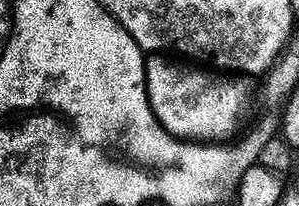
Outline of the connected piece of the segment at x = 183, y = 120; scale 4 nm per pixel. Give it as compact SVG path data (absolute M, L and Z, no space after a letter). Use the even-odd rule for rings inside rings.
M151 54L146 57L147 63L147 97L149 98L149 102L151 103L151 109L155 112L155 117L158 118L160 124L162 124L168 131L171 132L172 135L176 137L188 138L198 142L223 142L227 139L226 136L231 136L234 134L235 131L239 128L239 123L243 120L243 115L247 112L247 103L251 100L251 88L249 85L246 84L248 81L243 78L231 78L235 80L226 80L226 75L223 74L216 74L214 71L211 70L203 70L207 72L187 72L183 76L183 68L181 65L178 64L180 61L178 59L172 58L170 55L167 54Z

